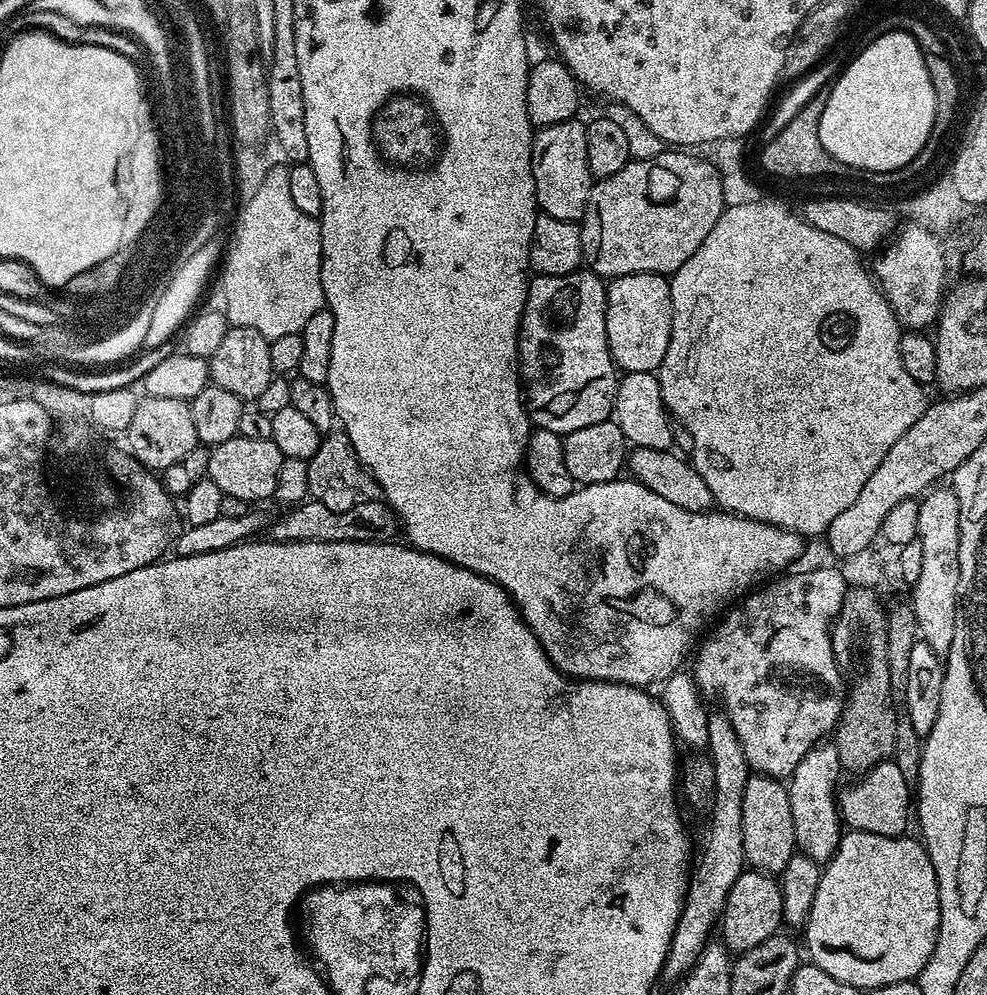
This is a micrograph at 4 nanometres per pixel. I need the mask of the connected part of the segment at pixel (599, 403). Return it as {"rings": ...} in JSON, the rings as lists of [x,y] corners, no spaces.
{"rings":[[[577,270],[570,274],[557,276],[533,275],[528,282],[528,293],[520,319],[520,379],[523,381],[522,392],[526,397],[528,415],[536,428],[545,428],[551,432],[567,434],[574,430],[582,430],[582,426],[594,426],[598,422],[609,419],[613,415],[616,403],[616,385],[618,383],[618,369],[612,362],[612,355],[608,349],[606,338],[606,306],[608,294],[606,284],[601,277],[591,270]]]}

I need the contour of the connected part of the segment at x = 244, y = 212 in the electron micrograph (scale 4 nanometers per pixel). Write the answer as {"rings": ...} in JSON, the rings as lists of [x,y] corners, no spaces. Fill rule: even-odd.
{"rings":[[[279,162],[255,181],[258,186],[252,204],[235,213],[236,225],[232,228],[232,241],[227,242],[222,256],[224,273],[220,276],[220,292],[224,295],[222,311],[234,328],[258,330],[269,341],[286,334],[303,332],[306,322],[314,318],[324,307],[324,291],[320,267],[322,266],[322,238],[320,221],[310,214],[302,214],[290,199],[289,165]]]}

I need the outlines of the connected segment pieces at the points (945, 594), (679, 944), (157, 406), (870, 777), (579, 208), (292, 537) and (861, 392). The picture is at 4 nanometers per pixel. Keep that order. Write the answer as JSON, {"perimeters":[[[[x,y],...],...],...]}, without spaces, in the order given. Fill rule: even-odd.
{"perimeters":[[[[936,486],[919,501],[919,505],[917,530],[918,539],[922,542],[922,574],[918,574],[918,582],[911,585],[910,603],[914,610],[914,618],[918,618],[920,639],[925,640],[934,648],[937,655],[944,658],[948,655],[950,644],[954,642],[956,603],[960,585],[958,498],[953,494],[951,487]]],[[[716,710],[708,717],[709,742],[706,754],[714,766],[714,794],[710,805],[712,818],[708,822],[708,838],[704,842],[704,853],[700,865],[693,867],[688,881],[688,895],[684,897],[684,909],[676,923],[676,929],[666,954],[663,975],[683,978],[698,962],[702,950],[708,947],[724,915],[726,898],[730,886],[746,871],[744,847],[742,846],[742,794],[746,794],[746,782],[750,775],[748,763],[734,734],[734,726],[723,711]],[[713,932],[713,936],[712,936]]],[[[144,396],[138,411],[126,433],[127,451],[133,460],[137,460],[143,468],[161,474],[168,466],[181,463],[182,458],[198,445],[194,434],[194,414],[191,403],[182,398],[154,398]]],[[[889,758],[874,766],[869,772],[863,773],[859,777],[857,784],[852,784],[849,788],[841,787],[838,792],[838,807],[840,809],[840,819],[851,831],[869,832],[870,834],[882,834],[883,836],[902,836],[909,831],[908,816],[910,820],[910,805],[914,796],[910,791],[910,780],[904,777],[904,772],[895,764],[895,759]]],[[[577,118],[539,129],[532,137],[532,173],[539,211],[550,218],[579,222],[594,183],[587,166],[585,121]]],[[[305,499],[305,504],[289,510],[285,516],[271,521],[270,536],[273,540],[282,542],[370,542],[378,540],[388,542],[397,535],[398,521],[392,509],[384,503],[383,499],[352,503],[350,510],[341,513],[330,510],[322,502],[314,499]]],[[[763,198],[743,206],[725,207],[718,222],[714,222],[714,230],[706,234],[706,242],[702,242],[702,246],[698,246],[698,250],[694,250],[686,262],[682,262],[678,271],[671,273],[672,329],[670,342],[666,346],[666,358],[662,358],[658,369],[660,397],[678,423],[690,430],[694,438],[690,463],[698,474],[702,474],[702,482],[706,482],[713,501],[723,511],[763,524],[773,524],[805,538],[823,537],[834,518],[838,518],[846,506],[854,506],[858,494],[862,494],[862,486],[866,486],[866,478],[878,470],[882,458],[890,454],[890,446],[894,446],[894,442],[898,442],[898,438],[902,438],[902,434],[906,434],[906,430],[910,430],[910,426],[914,426],[914,422],[918,422],[918,418],[922,418],[928,409],[930,397],[924,393],[927,392],[925,385],[914,382],[914,378],[906,374],[906,366],[902,366],[901,322],[869,265],[867,268],[860,260],[863,260],[861,253],[842,242],[842,238],[834,238],[834,234],[826,234],[818,230],[818,226],[810,226],[799,211],[791,212],[786,205]],[[835,312],[852,312],[852,320],[856,323],[852,341],[837,352],[820,341],[820,327],[824,319]]]]}

